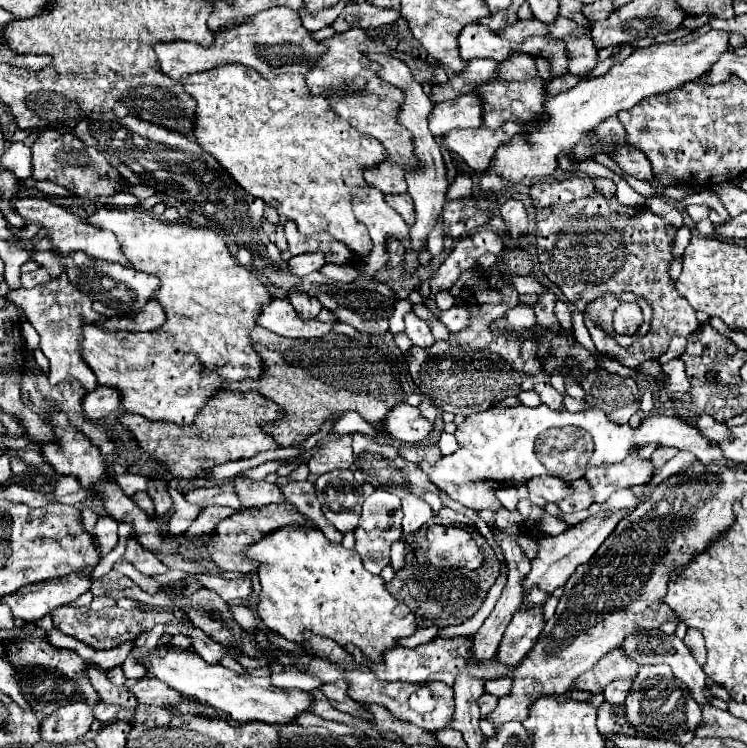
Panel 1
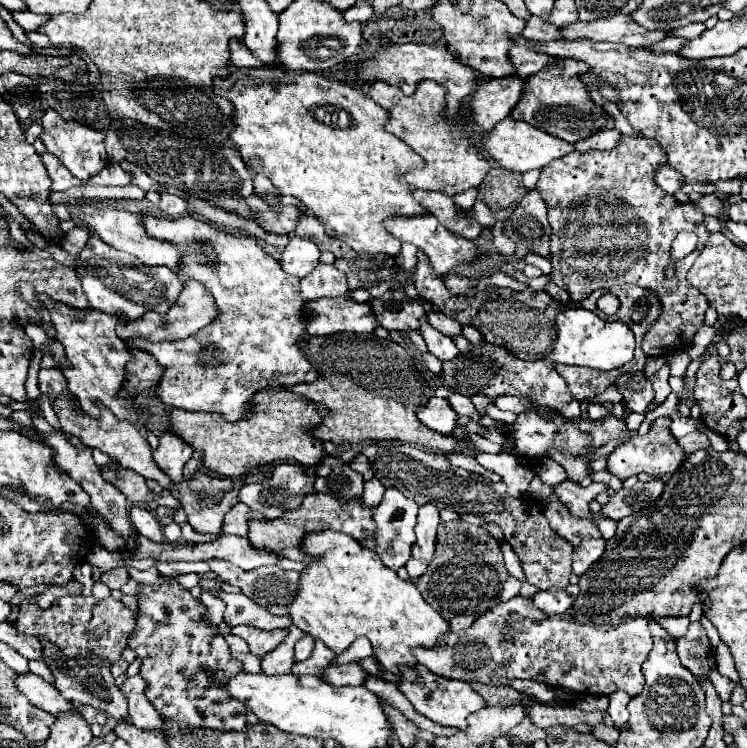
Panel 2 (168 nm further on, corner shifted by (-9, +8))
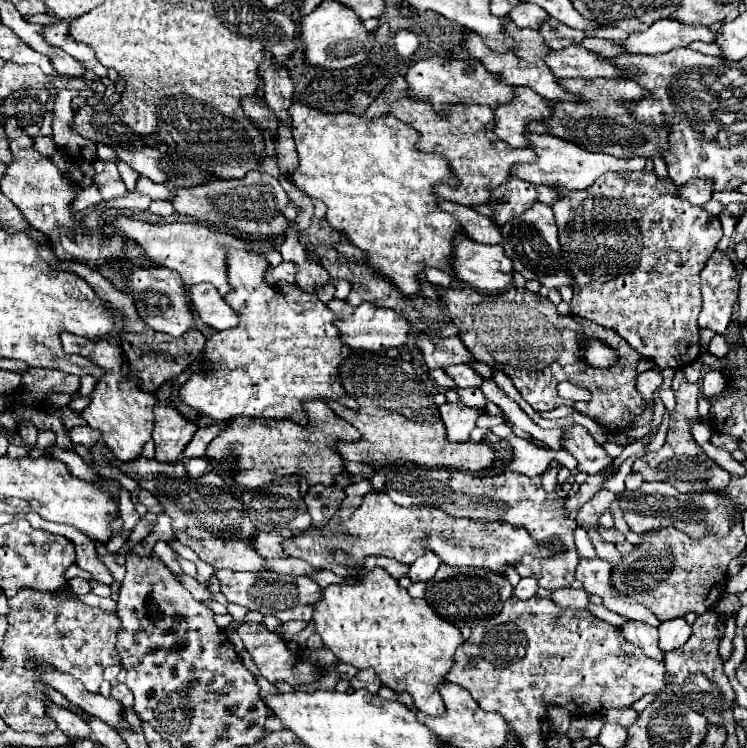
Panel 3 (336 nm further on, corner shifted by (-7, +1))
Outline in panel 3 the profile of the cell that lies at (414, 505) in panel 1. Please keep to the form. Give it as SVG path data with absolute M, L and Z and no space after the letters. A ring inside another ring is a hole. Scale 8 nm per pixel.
M426 553L424 557L420 557L412 567L410 567L410 573L408 573L408 577L414 581L414 583L418 583L418 581L430 581L432 577L434 577L434 573L438 571L438 567L440 567L440 561L438 561L438 557L434 557L434 553Z

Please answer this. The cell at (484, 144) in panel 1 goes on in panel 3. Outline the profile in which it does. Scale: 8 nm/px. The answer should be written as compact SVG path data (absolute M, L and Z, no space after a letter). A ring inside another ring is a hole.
M528 133L530 143L534 153L538 153L538 161L534 165L518 165L518 169L514 169L514 177L524 179L528 183L534 185L546 185L552 189L568 189L568 191L576 191L576 189L586 189L590 187L600 175L608 173L608 171L638 171L644 169L646 159L642 157L632 157L632 159L616 159L612 155L606 153L592 153L586 151L582 147L578 147L576 143L564 141L560 137L552 137L552 135L532 135Z

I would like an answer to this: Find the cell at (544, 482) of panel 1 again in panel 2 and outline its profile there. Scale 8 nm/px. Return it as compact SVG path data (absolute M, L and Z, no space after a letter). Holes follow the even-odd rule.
M564 480L556 486L552 486L552 494L556 494L560 498L560 502L574 514L574 516L580 516L580 518L588 518L592 520L590 516L590 510L588 510L588 502L594 500L600 492L604 492L608 486L606 484L600 484L600 482L594 482L590 486L580 486L578 482L574 480Z

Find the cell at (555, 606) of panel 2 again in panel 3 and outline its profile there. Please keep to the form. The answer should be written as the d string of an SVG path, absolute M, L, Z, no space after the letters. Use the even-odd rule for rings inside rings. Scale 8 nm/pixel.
M556 589L552 591L552 599L562 607L574 607L574 609L586 609L590 603L590 597L584 589Z

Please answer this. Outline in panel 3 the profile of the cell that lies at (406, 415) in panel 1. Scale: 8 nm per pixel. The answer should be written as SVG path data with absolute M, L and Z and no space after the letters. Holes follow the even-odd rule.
M444 403L440 405L440 413L446 423L450 441L468 441L484 409L472 409L472 407L466 407L464 403Z

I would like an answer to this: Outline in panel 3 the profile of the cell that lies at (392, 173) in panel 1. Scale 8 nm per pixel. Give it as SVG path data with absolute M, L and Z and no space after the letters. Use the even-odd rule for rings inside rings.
M402 99L392 105L392 115L400 117L404 123L412 125L420 131L418 147L428 153L444 155L452 167L452 173L458 177L460 187L450 189L448 185L436 185L436 193L440 199L474 207L486 205L490 199L490 191L510 177L510 169L518 163L534 163L536 153L532 149L514 149L506 141L500 141L494 135L494 111L486 105L448 105L448 119L438 115L428 103Z

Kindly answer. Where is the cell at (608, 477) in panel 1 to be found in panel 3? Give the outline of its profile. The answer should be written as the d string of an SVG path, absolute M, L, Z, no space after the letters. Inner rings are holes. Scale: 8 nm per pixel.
M678 369L678 373L672 379L672 391L674 391L674 397L676 397L676 407L674 407L672 417L670 417L668 441L662 445L662 451L648 453L646 463L642 463L642 459L638 459L632 469L642 471L644 481L666 481L682 493L726 489L728 483L730 483L730 473L726 469L722 469L718 463L714 463L714 459L710 459L700 445L696 449L696 441L690 433L690 423L700 421L700 415L698 415L698 397L702 393L700 385L698 383L696 385L686 383L682 369Z

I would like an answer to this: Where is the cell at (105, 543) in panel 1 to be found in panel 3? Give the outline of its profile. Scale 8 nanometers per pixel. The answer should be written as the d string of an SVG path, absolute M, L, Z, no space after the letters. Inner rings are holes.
M216 571L222 583L222 593L230 603L248 607L250 611L260 611L262 615L274 615L280 621L310 621L316 603L322 599L322 589L310 577L290 577L280 573L234 573L234 571Z

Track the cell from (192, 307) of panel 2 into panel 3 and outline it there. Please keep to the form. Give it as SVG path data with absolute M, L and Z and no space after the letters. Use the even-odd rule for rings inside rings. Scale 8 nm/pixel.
M198 283L188 289L190 303L194 305L194 313L198 317L214 327L216 331L222 329L234 329L240 321L238 313L224 301L224 297L218 293L218 289L210 283Z

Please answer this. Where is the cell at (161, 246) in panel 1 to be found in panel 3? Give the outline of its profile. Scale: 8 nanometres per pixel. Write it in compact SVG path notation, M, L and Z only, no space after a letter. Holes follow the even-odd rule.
M228 249L228 279L230 279L230 285L232 285L232 291L230 295L226 295L226 301L228 305L238 311L238 315L242 315L242 321L238 327L230 329L230 331L218 331L212 339L206 341L206 349L204 349L204 371L202 373L192 373L190 379L180 387L180 399L190 405L192 409L204 413L206 417L212 417L214 421L228 421L228 419L234 419L234 417L262 417L262 419L292 419L292 421L298 421L298 423L304 423L308 425L308 419L306 419L306 413L304 413L304 403L306 401L312 401L312 399L332 399L332 401L338 401L338 403L344 403L348 399L342 383L340 383L340 365L352 355L352 347L342 343L340 341L340 331L336 329L334 321L336 321L336 315L322 303L322 301L300 301L300 295L302 291L296 289L296 287L286 287L286 285L280 285L280 289L274 289L270 287L266 281L264 281L264 273L266 273L266 261L262 261L262 257L258 257L256 253L246 253L246 251L238 251L238 249Z

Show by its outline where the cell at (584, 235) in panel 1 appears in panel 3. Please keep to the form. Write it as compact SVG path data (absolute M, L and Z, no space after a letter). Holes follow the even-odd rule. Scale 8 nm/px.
M654 171L626 175L644 177L632 181L618 177L618 173L608 173L590 185L590 189L566 193L554 203L564 259L578 283L570 307L574 315L618 331L640 355L650 357L658 369L684 367L700 357L700 271L722 237L722 225L718 217L712 219L702 207L682 199L678 187L668 177L658 179Z

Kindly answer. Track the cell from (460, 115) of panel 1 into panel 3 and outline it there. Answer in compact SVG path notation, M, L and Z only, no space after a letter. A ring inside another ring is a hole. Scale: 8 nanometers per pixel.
M518 89L518 97L494 113L498 137L508 141L512 147L528 147L528 125L534 121L550 119L554 113L554 101L540 97L532 89Z

